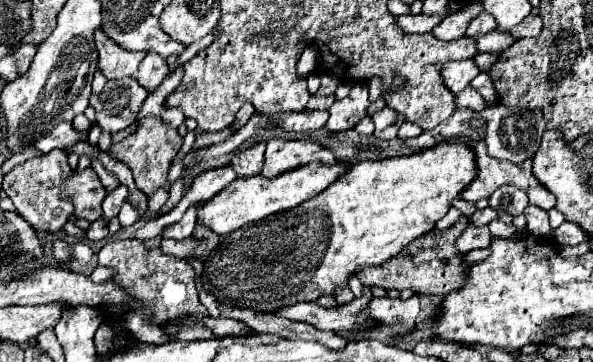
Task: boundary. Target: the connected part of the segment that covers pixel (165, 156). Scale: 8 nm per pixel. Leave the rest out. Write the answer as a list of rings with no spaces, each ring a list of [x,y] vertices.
[[[145,117],[145,119],[141,119],[141,125],[133,135],[129,135],[121,143],[113,145],[111,155],[115,159],[123,161],[133,171],[139,191],[143,191],[145,195],[151,195],[155,189],[167,187],[167,171],[171,167],[171,159],[177,155],[181,145],[183,145],[183,137],[177,133],[177,129],[163,125],[155,117]]]

